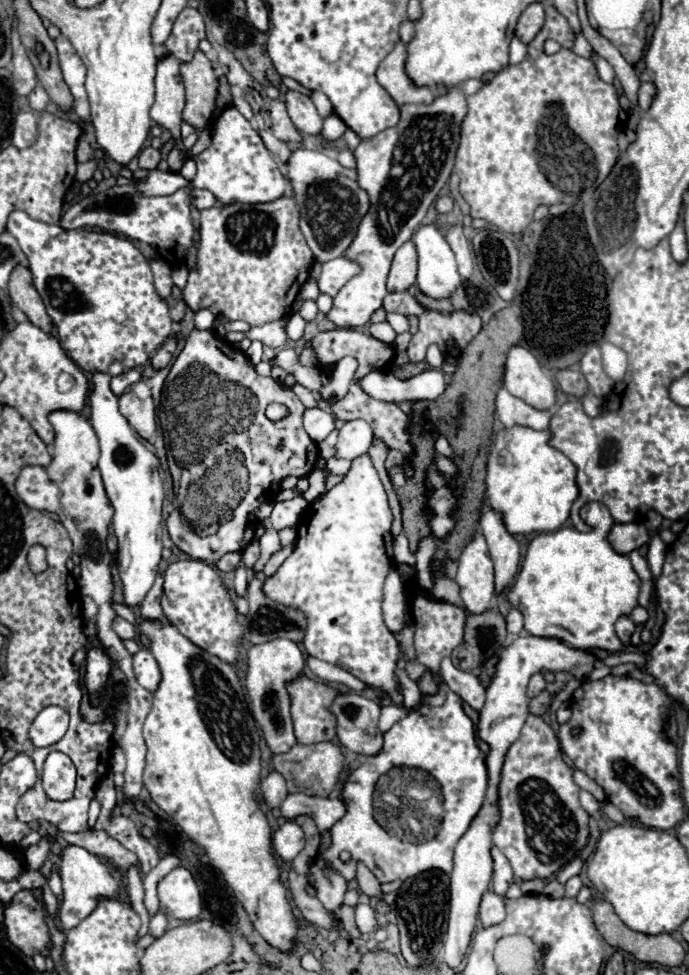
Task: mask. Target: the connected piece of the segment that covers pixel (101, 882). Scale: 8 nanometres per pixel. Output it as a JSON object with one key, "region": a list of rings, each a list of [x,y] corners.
{"region":[[[80,846],[62,848],[60,878],[64,888],[64,900],[58,908],[58,918],[64,932],[72,930],[76,924],[80,924],[80,920],[84,920],[84,916],[92,912],[92,908],[96,906],[96,896],[118,896],[118,882],[110,874],[108,866],[100,858],[96,858],[94,854],[90,854],[86,848],[80,848]]]}

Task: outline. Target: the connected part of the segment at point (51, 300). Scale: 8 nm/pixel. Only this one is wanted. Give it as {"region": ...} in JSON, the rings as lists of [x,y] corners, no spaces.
{"region":[[[20,210],[12,212],[8,232],[18,240],[28,258],[34,286],[46,306],[46,312],[56,324],[62,348],[82,372],[106,372],[114,360],[126,368],[144,366],[150,354],[156,352],[168,336],[172,336],[173,321],[168,314],[168,304],[160,300],[154,290],[150,264],[126,238],[118,238],[110,232],[88,232],[84,228],[64,230],[62,226],[32,220]]]}

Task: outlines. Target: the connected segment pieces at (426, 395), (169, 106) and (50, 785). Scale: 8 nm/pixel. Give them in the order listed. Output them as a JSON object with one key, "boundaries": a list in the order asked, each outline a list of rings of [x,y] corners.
{"boundaries":[[[[424,370],[414,378],[400,380],[392,372],[370,372],[360,386],[366,394],[382,402],[418,402],[436,400],[444,394],[446,382],[442,370]]],[[[174,56],[158,62],[156,72],[156,102],[150,110],[150,118],[170,130],[176,146],[182,148],[180,140],[180,124],[182,124],[182,108],[184,108],[184,84],[180,78],[180,60]]],[[[50,752],[44,770],[42,770],[42,786],[50,800],[70,800],[76,788],[76,766],[62,752]]]]}

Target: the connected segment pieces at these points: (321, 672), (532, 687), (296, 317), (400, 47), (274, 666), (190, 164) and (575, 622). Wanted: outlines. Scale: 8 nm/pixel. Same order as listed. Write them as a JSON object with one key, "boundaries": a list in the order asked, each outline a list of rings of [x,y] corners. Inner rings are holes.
{"boundaries":[[[[308,658],[308,668],[322,680],[322,682],[340,682],[340,684],[346,684],[350,690],[356,690],[356,692],[362,692],[366,688],[370,688],[368,684],[360,682],[356,676],[352,676],[350,672],[346,672],[344,668],[338,668],[334,664],[328,664],[328,662],[322,662],[322,660],[316,660],[316,658]]],[[[538,672],[530,678],[530,684],[528,684],[528,698],[532,696],[538,696],[542,690],[546,688],[546,682],[544,682],[544,676]]],[[[294,312],[292,316],[290,316],[290,322],[288,322],[288,338],[290,340],[300,340],[302,338],[302,334],[304,334],[304,318],[298,314],[298,312]]],[[[398,42],[376,70],[378,84],[394,98],[398,106],[432,104],[434,92],[430,88],[416,88],[404,72],[404,62],[406,62],[406,46],[404,42]]],[[[276,638],[268,644],[258,644],[248,650],[248,670],[246,670],[246,690],[252,700],[252,716],[262,728],[262,736],[272,750],[272,754],[286,754],[294,744],[294,726],[290,716],[290,694],[286,684],[292,684],[304,674],[306,660],[300,646],[288,638]]],[[[186,152],[186,156],[184,156],[184,164],[182,164],[180,174],[182,174],[186,180],[192,180],[194,174],[196,174],[196,162],[194,162],[194,158],[192,158],[190,152]]],[[[592,502],[580,510],[580,516],[582,520],[590,520],[592,524],[590,532],[578,532],[574,528],[558,528],[556,532],[538,534],[530,542],[522,568],[506,598],[510,606],[522,612],[524,630],[532,636],[558,638],[574,648],[584,648],[584,650],[602,648],[616,652],[622,648],[622,642],[614,632],[614,622],[618,620],[618,616],[630,614],[630,610],[638,604],[640,580],[630,564],[630,558],[612,552],[612,546],[606,540],[608,528],[614,524],[608,508],[604,508],[604,504],[600,502]],[[594,520],[598,520],[600,526],[596,526]]]]}

